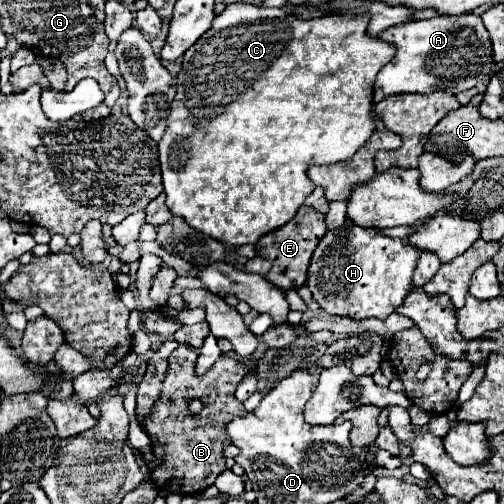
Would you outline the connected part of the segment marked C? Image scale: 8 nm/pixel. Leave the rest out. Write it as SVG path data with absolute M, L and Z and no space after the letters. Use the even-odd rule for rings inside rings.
M233 3L215 17L213 27L193 43L189 51L183 55L183 65L177 83L177 95L173 99L173 107L167 119L165 135L159 143L159 163L163 173L163 187L167 195L167 207L173 215L185 217L185 221L205 235L219 239L227 245L245 245L257 243L257 239L295 217L297 209L305 203L305 197L315 189L315 185L307 176L311 165L333 165L337 161L351 159L357 149L373 135L377 115L373 103L373 83L377 73L385 63L389 63L395 55L393 43L385 43L379 37L371 37L367 33L369 15L345 15L345 13L325 13L321 17L303 19L293 13L283 13L283 9L265 9L249 3Z

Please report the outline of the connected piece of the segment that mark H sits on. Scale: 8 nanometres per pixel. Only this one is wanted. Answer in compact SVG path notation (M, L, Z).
M347 219L345 227L329 229L319 241L309 263L305 285L319 307L329 315L351 317L355 321L369 317L385 319L411 291L411 275L419 253L421 251L405 239L381 235L375 227L361 227Z

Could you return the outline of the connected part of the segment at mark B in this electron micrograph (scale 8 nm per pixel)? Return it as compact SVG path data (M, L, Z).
M181 343L169 357L169 367L165 371L165 379L161 381L159 399L153 403L151 413L143 419L143 429L151 439L151 455L153 461L145 461L141 451L135 451L145 467L145 477L151 479L157 491L193 495L201 493L209 485L215 483L217 475L225 471L225 455L223 449L229 445L229 435L225 433L225 423L237 415L245 415L245 407L235 397L237 385L245 377L245 367L233 357L219 357L211 369L201 375L201 401L203 411L197 417L191 417L187 411L187 399L193 397L195 377L193 367L197 363L199 349Z

